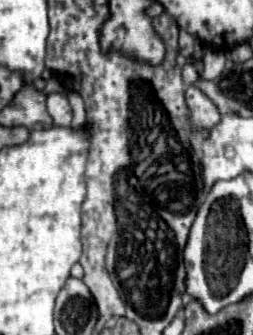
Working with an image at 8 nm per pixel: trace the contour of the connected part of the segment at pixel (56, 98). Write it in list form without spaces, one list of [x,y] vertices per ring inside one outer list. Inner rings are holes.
[[[50,93],[46,103],[48,103],[48,113],[50,113],[54,125],[56,125],[56,127],[70,127],[70,121],[72,121],[72,107],[70,107],[66,95]]]

